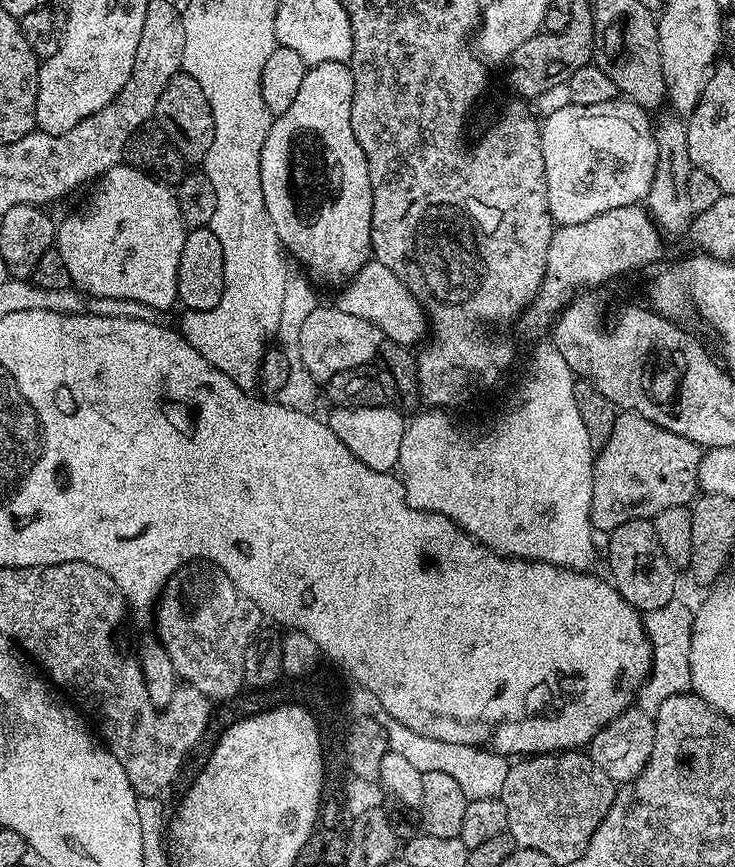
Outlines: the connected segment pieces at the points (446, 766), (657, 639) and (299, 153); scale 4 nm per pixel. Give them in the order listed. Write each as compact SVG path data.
M383 710L377 711L374 719L382 726L382 730L386 730L389 749L402 754L402 758L407 758L413 766L418 766L420 772L442 770L442 774L450 774L450 778L454 778L454 782L462 786L462 794L466 794L469 801L499 797L510 767L509 757L487 752L484 748L462 746L458 742L438 742L438 738L425 738L422 734L414 734L410 726L402 726L398 718L390 718L390 714Z
M680 596L672 597L665 606L643 615L644 629L652 646L652 666L648 679L636 695L636 706L653 718L666 699L685 693L692 683L690 678L690 642L692 641L695 611Z
M322 62L321 64L311 65L306 78L302 78L302 87L298 89L298 95L294 97L290 110L286 110L281 116L273 119L270 134L262 146L262 158L260 159L262 198L266 202L266 210L270 214L270 222L278 234L281 245L286 249L287 255L301 260L309 268L307 271L317 281L320 279L347 282L351 280L355 272L362 270L362 266L367 264L372 256L372 187L370 186L366 154L362 154L362 146L358 146L358 138L354 138L354 126L350 126L350 106L352 105L353 94L354 78L352 77L352 69L347 63Z

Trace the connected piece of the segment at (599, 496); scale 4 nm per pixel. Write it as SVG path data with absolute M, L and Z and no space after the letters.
M621 411L614 422L614 430L610 430L610 438L598 449L592 461L590 518L593 529L597 533L610 534L622 526L622 522L646 520L657 516L662 510L670 510L670 506L691 505L700 487L698 466L701 455L700 445L690 442L690 438L670 434L670 430L642 418L642 414L637 412Z

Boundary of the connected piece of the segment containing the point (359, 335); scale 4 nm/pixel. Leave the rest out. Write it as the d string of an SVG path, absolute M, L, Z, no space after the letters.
M335 306L316 307L314 314L309 314L306 322L302 322L298 338L302 362L318 382L327 382L334 378L334 374L342 374L342 370L354 370L363 364L373 363L379 357L380 343L385 340L374 322L366 322L366 318L357 318L355 314L346 314L346 310Z

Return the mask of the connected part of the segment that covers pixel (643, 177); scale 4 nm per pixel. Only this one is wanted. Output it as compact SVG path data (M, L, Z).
M617 98L610 102L598 102L595 106L578 106L567 104L562 110L554 110L554 114L544 116L540 125L540 137L542 138L542 162L546 162L546 190L550 202L550 214L557 225L577 224L578 222L590 222L598 214L606 214L606 210L618 210L618 206L630 206L647 201L650 182L654 180L654 170L658 162L658 146L653 121L648 121L649 113L640 108L627 98Z

